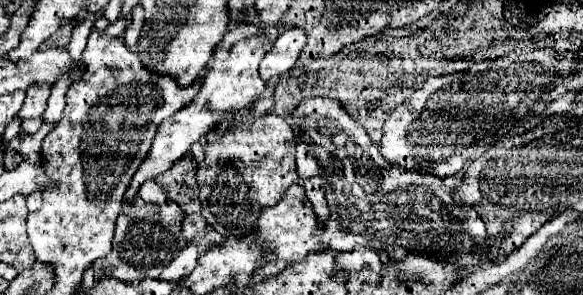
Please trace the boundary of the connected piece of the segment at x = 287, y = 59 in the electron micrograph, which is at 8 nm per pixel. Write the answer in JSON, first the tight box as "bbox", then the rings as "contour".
{"bbox":[259,28,305,82],"contour":[[[285,28],[279,32],[279,38],[273,42],[271,50],[265,54],[265,58],[261,60],[261,66],[259,66],[259,76],[269,82],[271,78],[279,78],[281,74],[289,72],[293,66],[295,66],[295,60],[299,58],[301,50],[305,46],[305,32],[301,28]]]}

